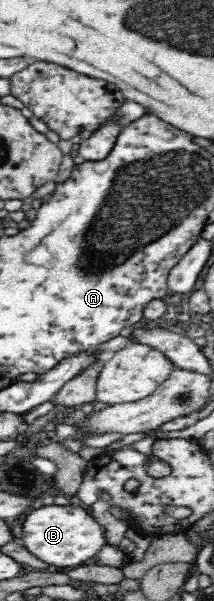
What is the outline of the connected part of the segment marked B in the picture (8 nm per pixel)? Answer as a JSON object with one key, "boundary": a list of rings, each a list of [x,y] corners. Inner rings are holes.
{"boundary":[[[60,503],[27,511],[22,517],[22,544],[37,558],[55,570],[66,566],[78,567],[108,544],[104,530],[78,505]]]}

